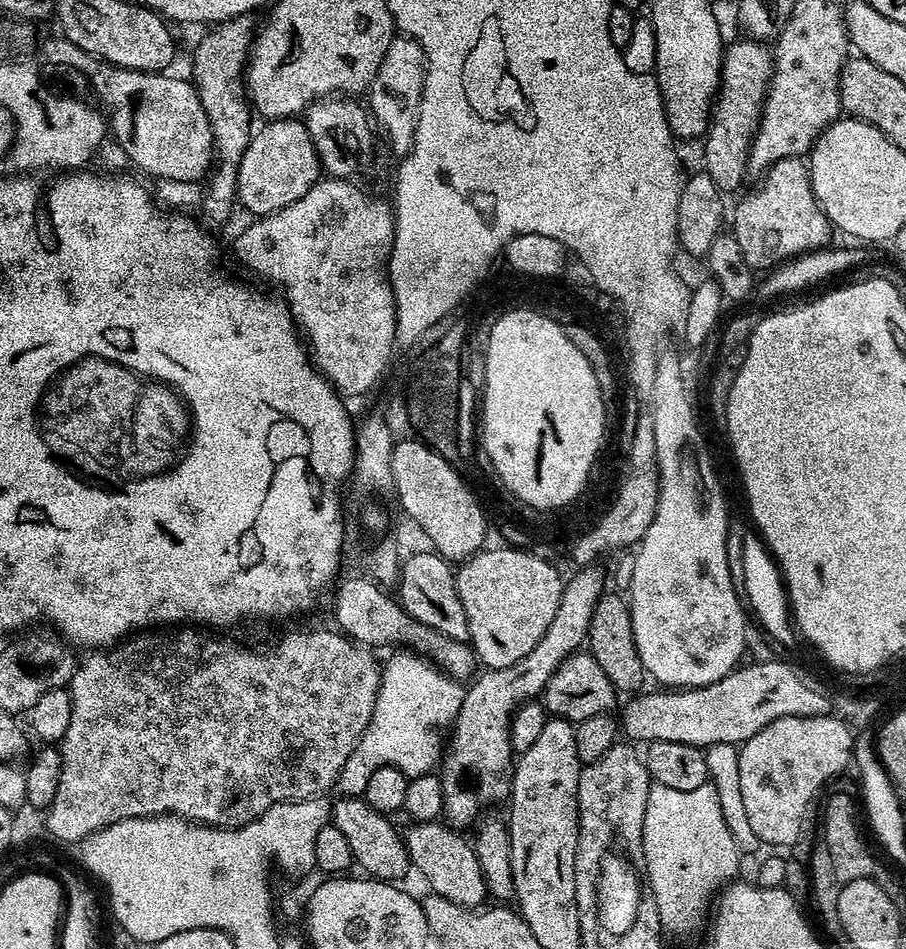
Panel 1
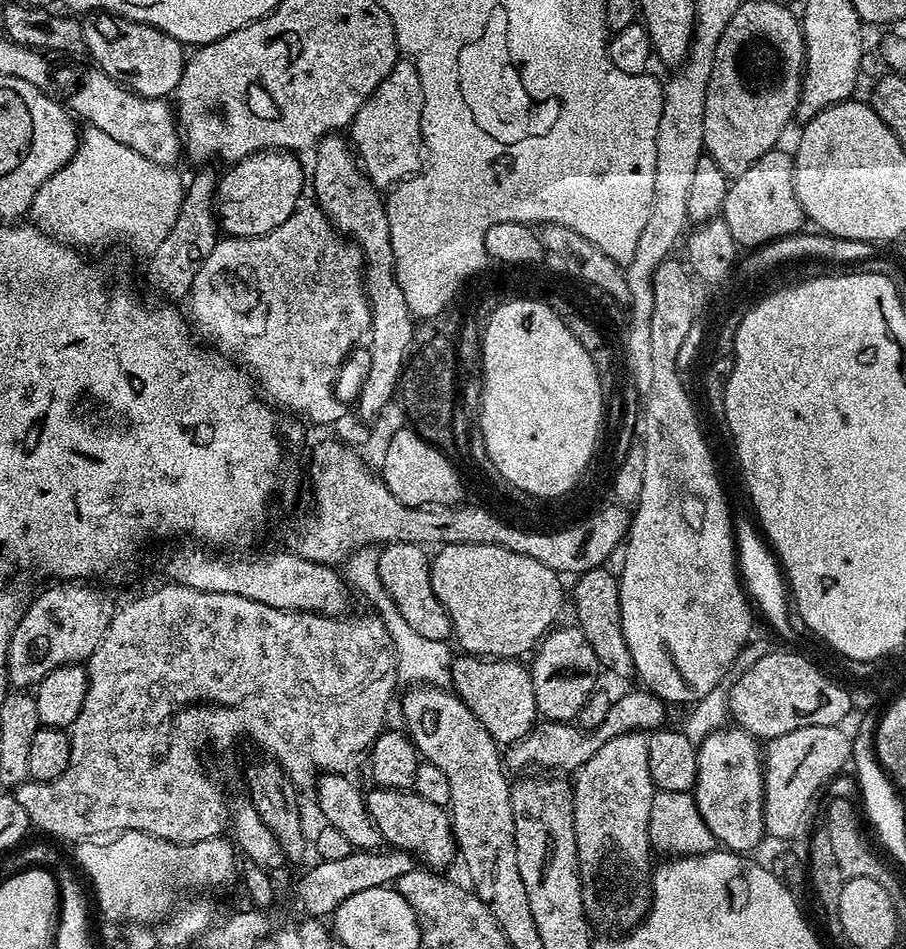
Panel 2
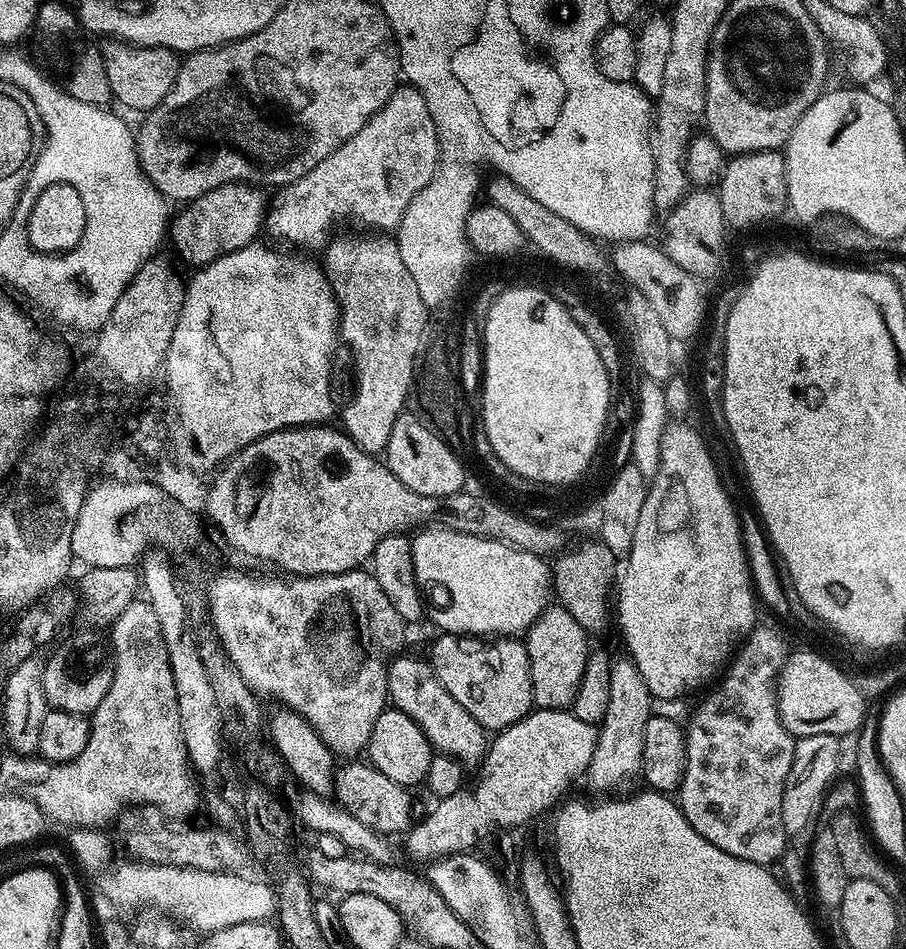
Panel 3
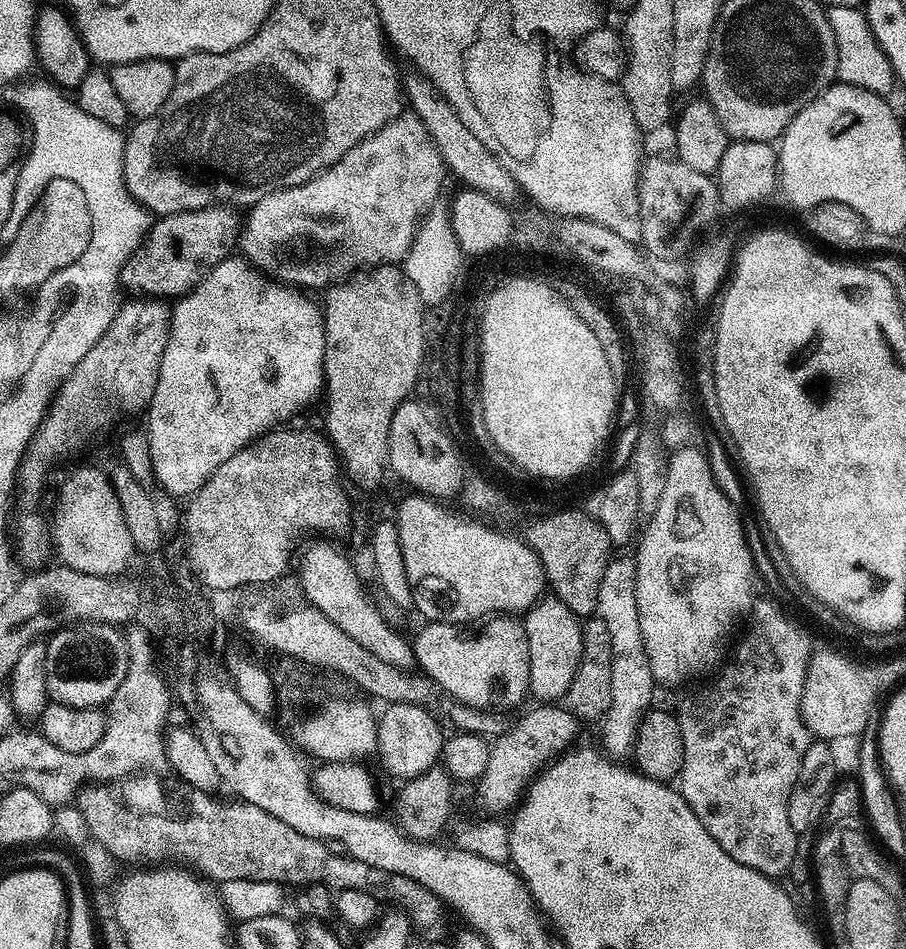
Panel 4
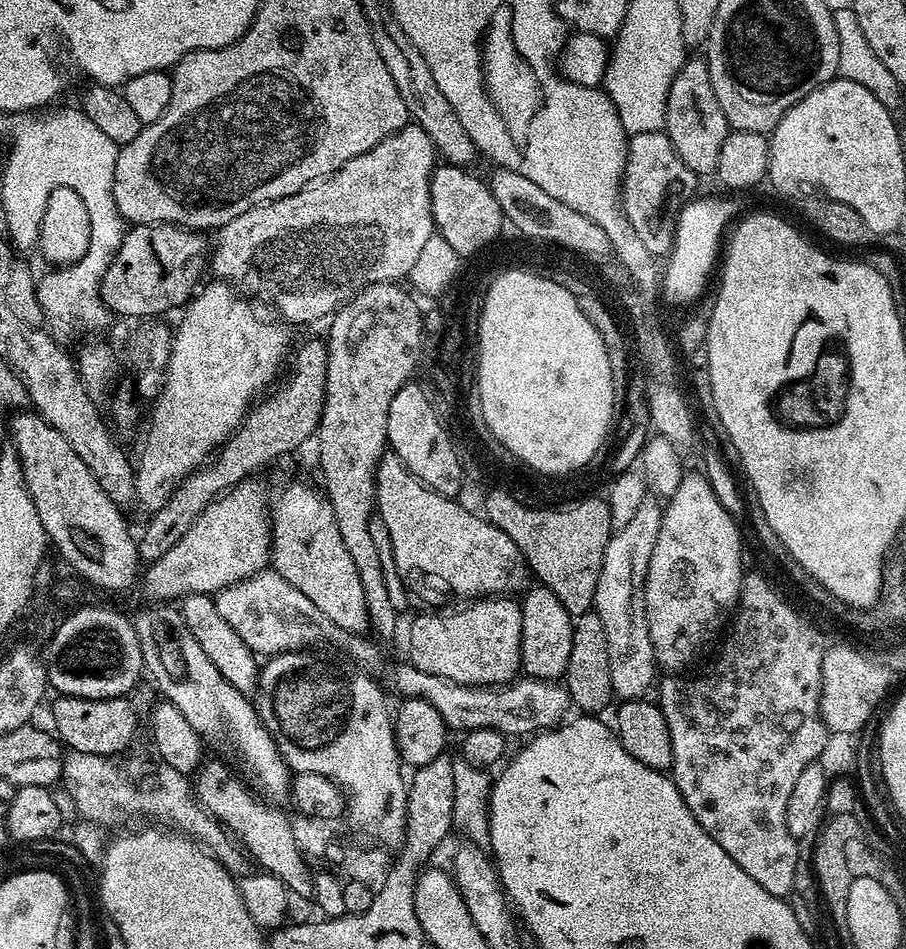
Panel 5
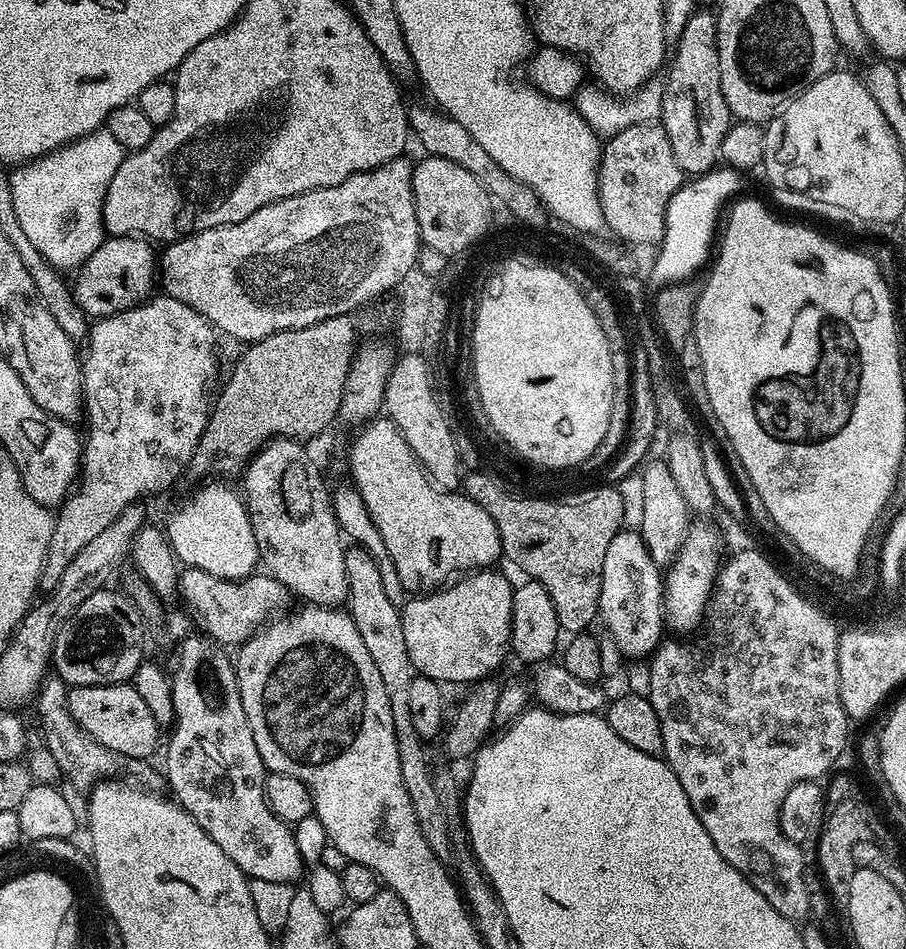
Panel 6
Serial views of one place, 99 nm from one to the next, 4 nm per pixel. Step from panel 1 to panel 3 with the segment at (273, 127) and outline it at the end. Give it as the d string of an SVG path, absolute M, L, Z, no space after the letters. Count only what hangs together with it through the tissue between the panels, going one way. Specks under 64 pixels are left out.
M237 182L223 184L210 190L199 200L193 200L180 217L175 217L170 228L170 240L191 266L203 266L214 262L218 256L225 256L239 248L253 243L266 224L264 196L254 184Z

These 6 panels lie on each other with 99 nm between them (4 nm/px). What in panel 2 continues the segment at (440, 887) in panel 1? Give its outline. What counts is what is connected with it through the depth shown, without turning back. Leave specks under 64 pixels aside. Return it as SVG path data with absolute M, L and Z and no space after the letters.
M373 787L371 791L366 796L368 813L374 826L378 826L380 839L385 845L411 853L417 861L423 862L432 870L444 870L452 859L457 859L452 817L445 808L434 806L434 802L426 802L426 798L411 790Z

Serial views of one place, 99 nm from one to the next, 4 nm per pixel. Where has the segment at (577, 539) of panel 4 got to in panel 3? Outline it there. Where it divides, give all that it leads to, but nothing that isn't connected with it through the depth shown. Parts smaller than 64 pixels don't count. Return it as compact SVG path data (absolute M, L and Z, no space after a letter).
M583 543L574 551L561 555L555 561L555 599L558 601L559 607L566 609L574 618L574 622L578 622L578 626L582 626L584 631L589 634L595 634L595 632L602 631L608 624L608 599L611 596L613 599L614 581L617 576L618 557L610 554L610 550L605 544Z

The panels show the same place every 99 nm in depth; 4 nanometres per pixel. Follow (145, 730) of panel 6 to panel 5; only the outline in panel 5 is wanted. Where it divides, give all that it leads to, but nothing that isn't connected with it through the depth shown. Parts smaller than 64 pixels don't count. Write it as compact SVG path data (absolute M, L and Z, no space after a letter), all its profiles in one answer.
M57 695L52 704L52 724L55 735L65 749L82 754L115 757L136 736L136 712L131 699L123 696L105 700Z

